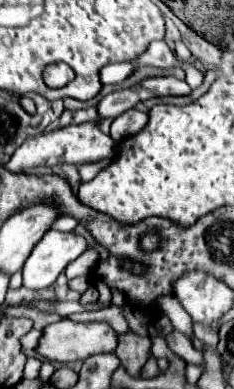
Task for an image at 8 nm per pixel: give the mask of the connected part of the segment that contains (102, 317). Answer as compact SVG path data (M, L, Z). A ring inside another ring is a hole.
M115 304L109 306L109 308L103 308L103 310L71 314L71 316L67 316L67 318L77 320L77 322L107 322L117 334L129 330L127 320L125 320L125 316L123 316L123 308L121 308L121 306L115 306Z

